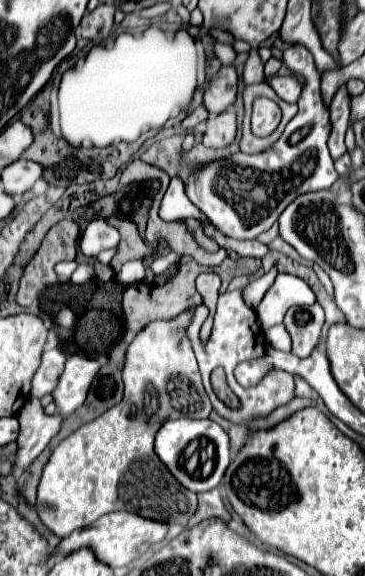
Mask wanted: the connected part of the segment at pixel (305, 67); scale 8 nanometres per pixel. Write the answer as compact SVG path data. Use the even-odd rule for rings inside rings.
M290 45L282 51L282 61L292 73L306 79L306 87L298 101L298 113L286 125L280 139L266 151L252 155L232 153L226 159L190 169L184 181L188 199L214 227L234 239L256 239L272 227L292 199L308 191L330 189L338 179L326 145L330 135L330 113L320 97L320 73L314 65L314 57L304 45Z

